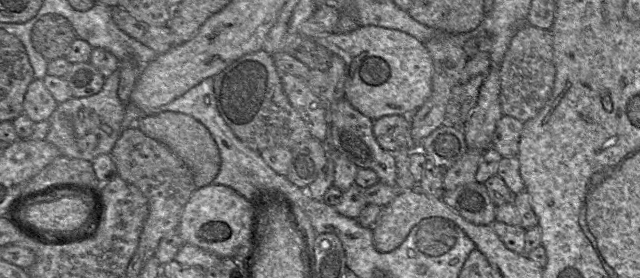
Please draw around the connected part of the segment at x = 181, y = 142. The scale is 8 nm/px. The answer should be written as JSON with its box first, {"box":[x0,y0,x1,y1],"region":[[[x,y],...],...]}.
{"box":[135,111,220,188],"region":[[[164,111],[140,117],[135,122],[135,127],[146,136],[166,145],[181,158],[191,170],[196,188],[213,182],[220,169],[220,152],[209,130],[197,119],[179,112]]]}

